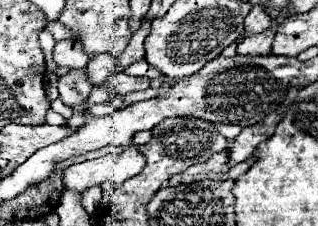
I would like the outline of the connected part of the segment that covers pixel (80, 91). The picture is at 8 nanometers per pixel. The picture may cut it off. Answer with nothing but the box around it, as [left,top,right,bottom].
[59,69,89,107]

